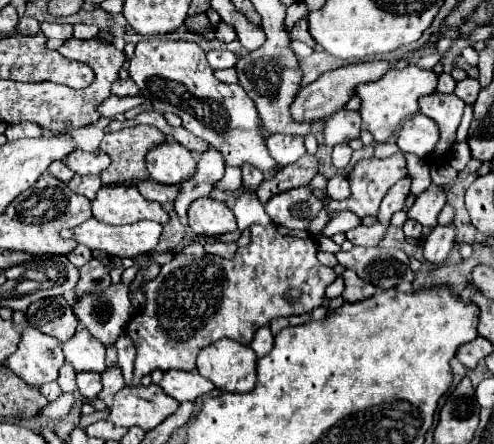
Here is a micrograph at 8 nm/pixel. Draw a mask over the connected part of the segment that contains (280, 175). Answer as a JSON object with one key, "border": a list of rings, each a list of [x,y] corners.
{"border":[[[306,153],[294,165],[288,165],[284,169],[276,171],[276,175],[272,179],[264,179],[262,185],[258,185],[258,191],[256,191],[258,199],[262,203],[266,203],[270,197],[274,197],[282,191],[308,185],[316,173],[318,173],[318,159],[314,155]]]}

